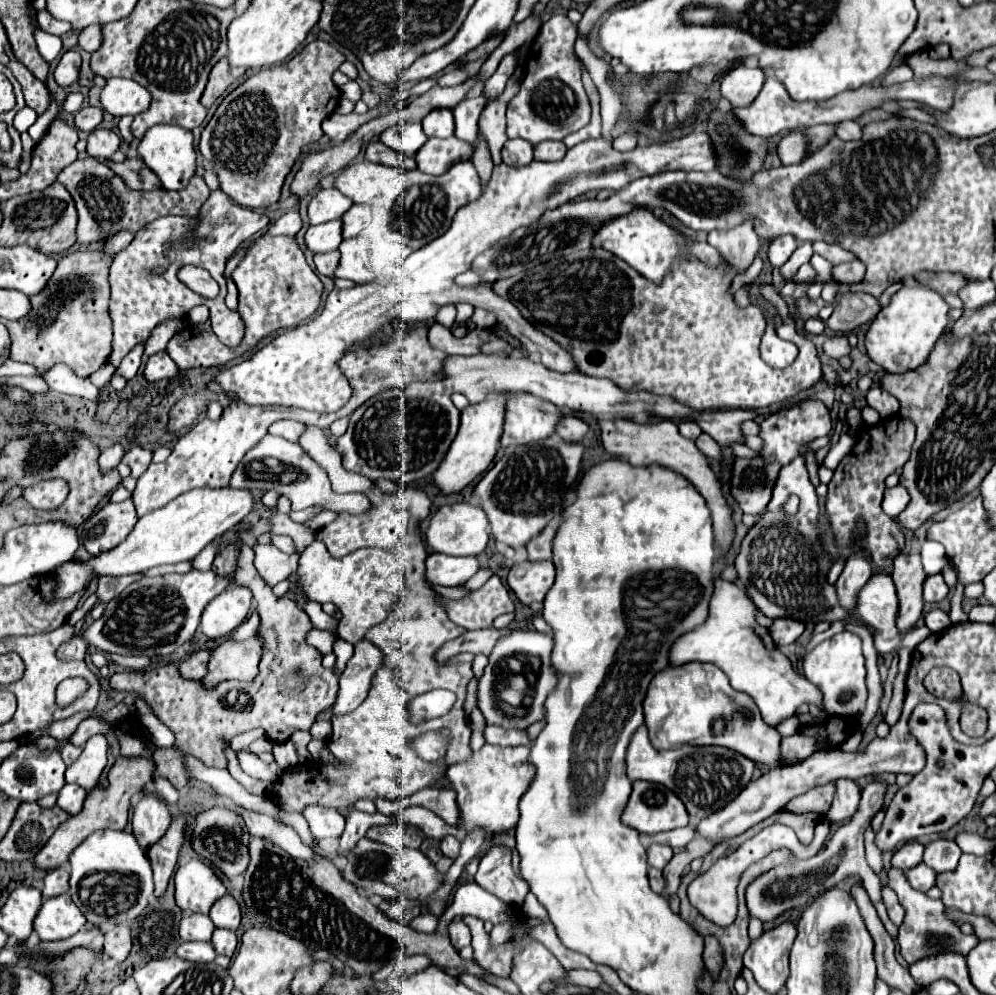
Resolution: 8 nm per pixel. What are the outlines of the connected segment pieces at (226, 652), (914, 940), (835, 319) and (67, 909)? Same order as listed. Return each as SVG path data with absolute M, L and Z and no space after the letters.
M259 634L251 636L249 640L243 640L241 644L237 644L237 640L229 640L227 638L225 642L221 642L213 650L211 660L209 660L209 674L203 678L203 682L207 686L215 686L217 682L231 680L231 678L241 680L241 682L251 682L257 676L257 664L259 664L259 660L263 656L263 648L265 648L265 644L263 644L263 640L261 640Z
M891 868L887 886L895 890L901 906L905 908L905 920L899 926L897 942L899 942L899 948L901 948L901 956L907 960L907 964L913 964L913 962L917 962L917 960L921 960L925 956L939 954L939 952L945 952L945 950L957 950L961 954L967 954L979 942L977 936L973 936L973 934L969 934L969 936L961 934L959 926L955 922L951 922L949 918L945 918L943 902L941 900L933 900L933 898L929 898L923 892L917 892L909 884L909 880L907 880L903 870Z
M845 292L835 300L835 310L827 320L827 326L835 334L849 334L855 328L871 322L879 312L877 298L869 294Z
M61 894L43 902L33 926L41 940L65 940L85 926L85 916L69 894Z

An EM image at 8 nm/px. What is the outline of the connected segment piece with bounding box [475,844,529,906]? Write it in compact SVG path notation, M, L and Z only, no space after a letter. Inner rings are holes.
M491 846L491 850L479 862L475 882L503 902L521 906L529 892L529 884L515 874L511 858L513 854L507 846Z

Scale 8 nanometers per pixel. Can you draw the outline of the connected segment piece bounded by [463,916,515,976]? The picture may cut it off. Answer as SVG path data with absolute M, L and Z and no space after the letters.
M463 916L463 922L471 928L473 934L473 950L475 960L485 970L493 972L495 976L509 976L511 972L511 960L513 960L513 948L501 944L499 948L489 946L489 934L483 930L483 922L479 922L475 916Z

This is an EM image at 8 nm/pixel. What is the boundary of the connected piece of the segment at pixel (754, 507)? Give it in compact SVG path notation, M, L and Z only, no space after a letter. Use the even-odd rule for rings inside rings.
M807 400L799 406L793 406L789 410L779 410L765 418L759 424L759 438L763 440L763 448L759 450L757 458L735 458L733 460L733 470L731 470L731 496L739 504L739 508L745 514L761 514L765 506L771 500L771 488L775 488L775 480L779 476L779 470L789 464L793 458L803 454L805 466L809 470L809 478L813 486L819 486L819 464L815 460L815 452L801 452L811 440L829 434L831 430L831 420L829 420L829 410L825 408L823 402L819 400Z

